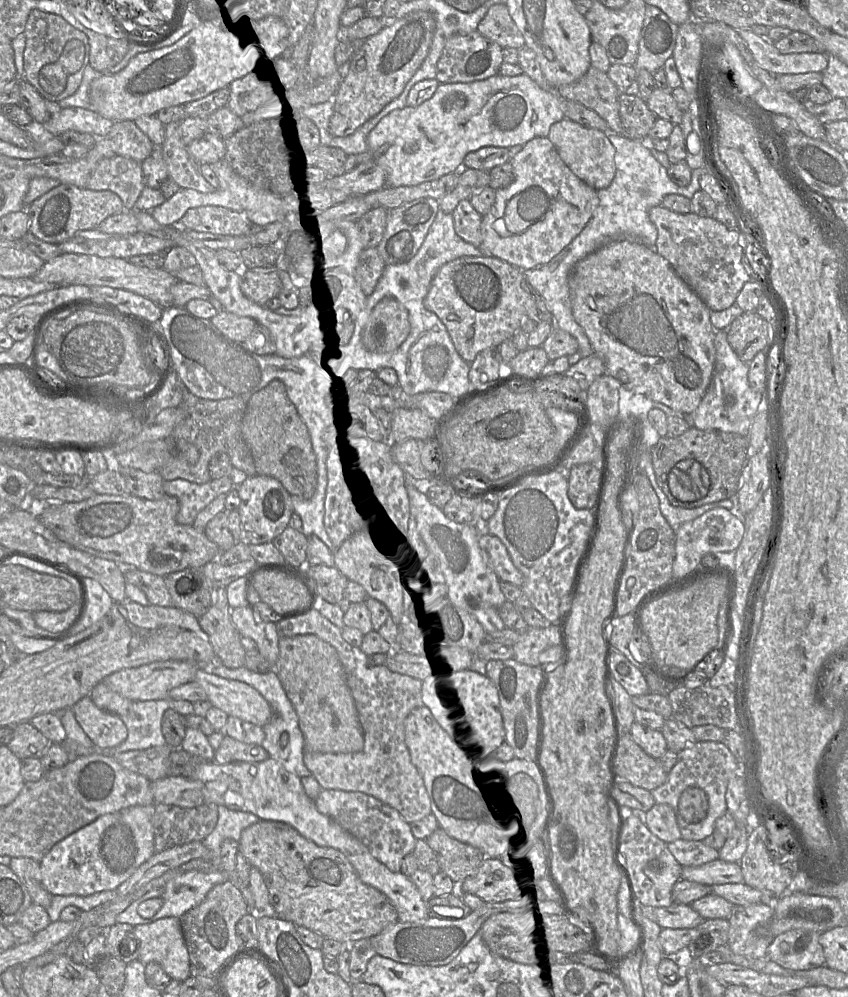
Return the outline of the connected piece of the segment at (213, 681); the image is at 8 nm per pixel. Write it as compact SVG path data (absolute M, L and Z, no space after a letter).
M203 666L198 668L194 682L205 690L210 704L228 716L261 727L274 717L270 704L247 683L217 676Z

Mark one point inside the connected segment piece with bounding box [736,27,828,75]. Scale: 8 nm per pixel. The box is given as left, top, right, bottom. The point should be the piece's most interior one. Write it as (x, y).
(767, 56)

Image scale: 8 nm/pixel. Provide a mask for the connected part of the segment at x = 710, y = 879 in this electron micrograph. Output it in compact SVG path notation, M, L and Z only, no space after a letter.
M721 859L696 867L683 867L681 879L707 886L744 882L740 864L726 862Z

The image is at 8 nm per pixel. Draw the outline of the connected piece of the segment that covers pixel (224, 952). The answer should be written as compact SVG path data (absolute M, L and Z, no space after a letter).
M229 880L214 886L203 901L184 913L179 919L187 947L190 975L197 978L210 978L218 967L239 947L236 924L249 913L240 890Z

